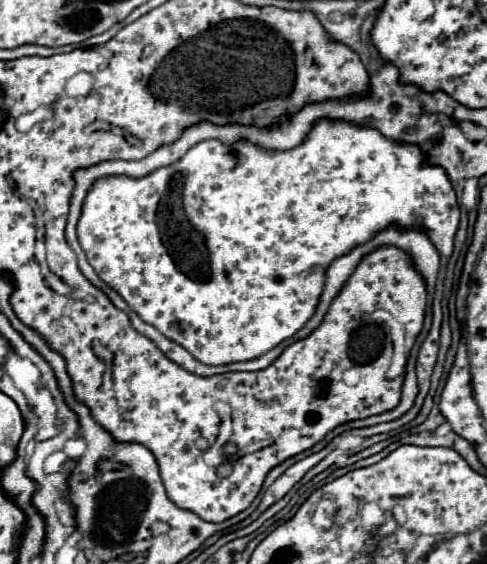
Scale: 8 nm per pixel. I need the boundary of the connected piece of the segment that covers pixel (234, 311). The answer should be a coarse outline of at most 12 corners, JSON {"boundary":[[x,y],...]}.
{"boundary":[[376,127],[208,139],[96,179],[98,277],[204,365],[316,313],[334,259],[419,219],[444,169]]}

